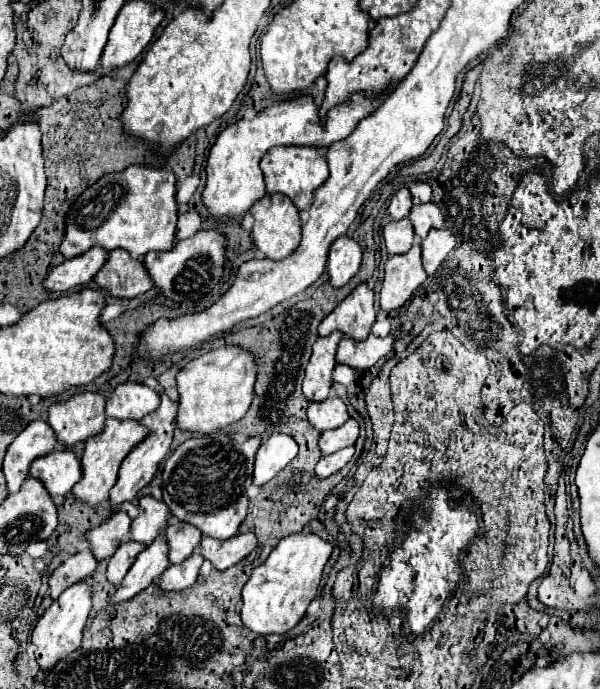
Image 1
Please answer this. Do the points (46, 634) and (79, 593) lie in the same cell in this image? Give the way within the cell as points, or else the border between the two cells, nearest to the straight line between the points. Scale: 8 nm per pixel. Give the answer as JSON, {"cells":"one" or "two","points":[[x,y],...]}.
{"cells":"one","points":[[46,632],[72,613]]}

